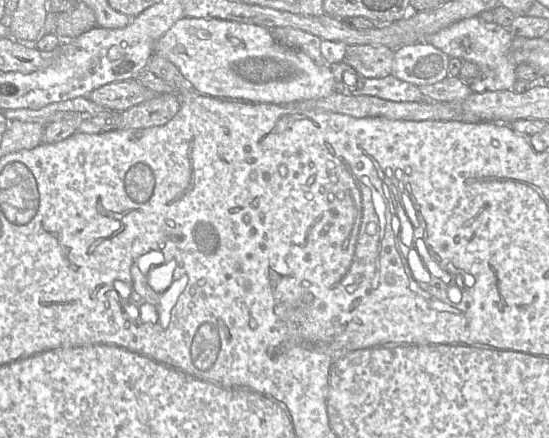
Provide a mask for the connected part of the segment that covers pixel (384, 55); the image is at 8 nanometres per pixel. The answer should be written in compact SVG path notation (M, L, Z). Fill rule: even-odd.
M350 45L343 62L366 78L384 78L392 74L394 51L383 45Z

